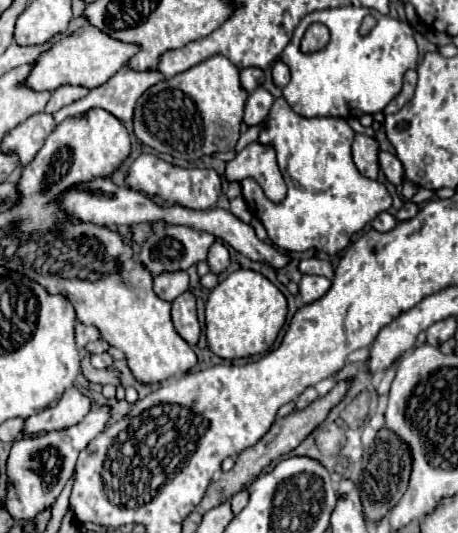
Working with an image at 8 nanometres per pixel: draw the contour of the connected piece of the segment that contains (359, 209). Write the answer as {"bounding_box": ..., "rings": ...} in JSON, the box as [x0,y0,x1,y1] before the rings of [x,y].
{"bounding_box":[241,98,391,256],"rings":[[[285,98],[275,100],[275,104],[269,110],[267,120],[263,122],[257,142],[269,144],[275,148],[277,164],[279,164],[279,170],[287,184],[287,196],[281,204],[273,204],[263,194],[261,186],[255,180],[243,180],[241,190],[243,190],[243,198],[249,206],[249,210],[253,212],[253,216],[257,216],[263,222],[263,226],[269,234],[269,240],[277,248],[287,250],[287,252],[305,252],[309,248],[315,248],[315,250],[327,252],[331,256],[339,254],[349,244],[353,234],[361,232],[377,214],[381,214],[383,210],[387,210],[391,206],[391,196],[389,196],[387,188],[377,180],[363,178],[357,172],[357,168],[351,160],[353,138],[355,138],[355,132],[343,118],[303,118],[289,108]]]}

